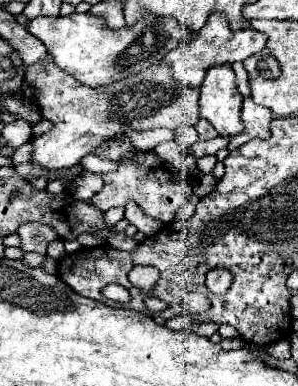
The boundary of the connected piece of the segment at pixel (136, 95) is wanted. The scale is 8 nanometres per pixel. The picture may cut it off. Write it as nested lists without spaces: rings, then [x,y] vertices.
[[[53,59],[37,63],[33,67],[27,67],[27,79],[39,89],[39,107],[41,115],[45,119],[53,119],[53,131],[35,135],[31,137],[31,161],[33,165],[45,169],[45,171],[57,171],[57,169],[71,169],[77,165],[85,155],[89,155],[95,147],[99,147],[103,141],[109,137],[119,137],[127,129],[135,131],[145,131],[145,129],[155,129],[155,127],[167,127],[167,129],[177,129],[179,125],[195,125],[199,119],[199,89],[187,89],[179,81],[173,81],[173,75],[165,65],[153,65],[133,77],[117,81],[113,87],[85,87],[77,79],[69,77],[69,73],[61,71]]]

